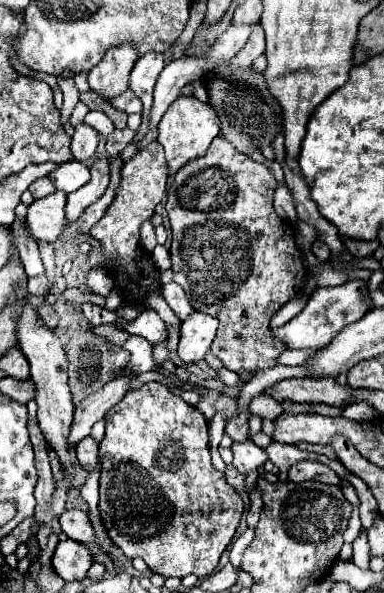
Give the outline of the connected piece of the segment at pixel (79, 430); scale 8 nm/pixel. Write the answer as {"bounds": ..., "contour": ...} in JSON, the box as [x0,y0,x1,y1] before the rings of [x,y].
{"bounds":[71,375,135,445],"contour":[[[135,375],[115,377],[111,379],[111,383],[105,383],[99,391],[91,393],[75,407],[75,419],[71,425],[71,443],[73,445],[79,443],[83,437],[87,437],[91,433],[91,427],[99,419],[103,419],[105,413],[125,397],[133,379]]]}

